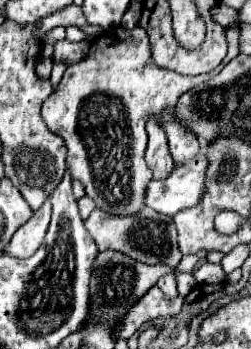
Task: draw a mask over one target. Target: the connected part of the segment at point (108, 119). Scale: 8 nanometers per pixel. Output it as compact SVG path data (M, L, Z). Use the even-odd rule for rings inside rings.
M121 28L121 40L117 38L115 30L103 32L91 44L91 50L83 58L83 62L77 62L65 70L55 94L51 94L43 102L43 120L55 134L59 134L65 140L69 148L67 154L69 170L73 178L83 182L87 196L97 202L97 208L111 214L135 214L145 206L143 204L145 186L153 178L145 162L145 148L147 148L145 120L149 114L159 114L163 106L175 106L181 94L203 84L209 76L211 74L183 76L153 64L149 52L149 36L143 28L133 28L133 30Z

